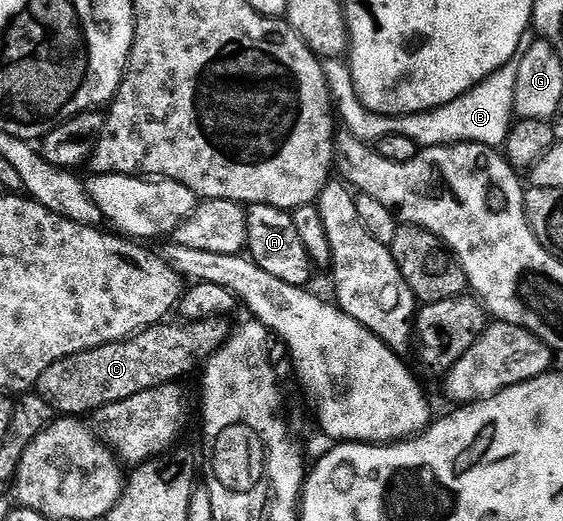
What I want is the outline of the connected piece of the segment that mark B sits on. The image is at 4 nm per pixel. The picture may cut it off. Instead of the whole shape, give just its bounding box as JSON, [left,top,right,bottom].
[323,58,519,150]

